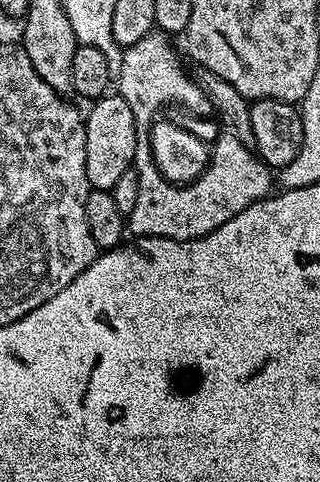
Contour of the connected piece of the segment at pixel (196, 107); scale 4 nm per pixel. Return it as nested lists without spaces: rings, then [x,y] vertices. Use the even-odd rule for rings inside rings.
[[[152,34],[133,42],[133,46],[123,49],[121,70],[117,74],[117,94],[129,102],[133,118],[139,122],[143,116],[151,116],[158,110],[159,104],[180,104],[188,113],[210,117],[213,109],[207,93],[204,92],[198,79],[183,69],[175,48],[168,37],[163,34]],[[119,84],[119,88],[118,88]]]

